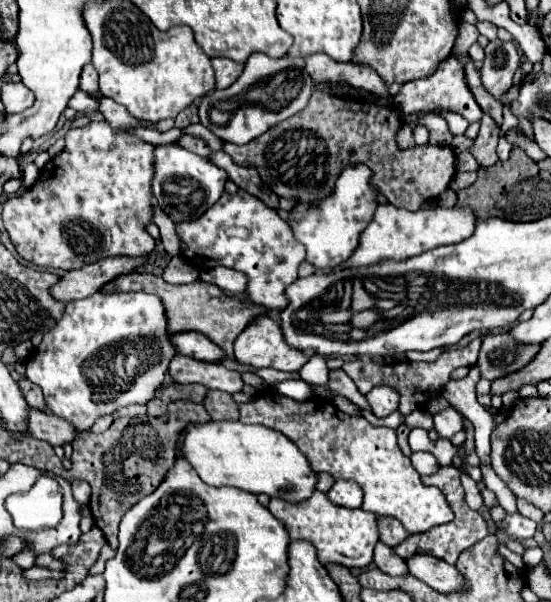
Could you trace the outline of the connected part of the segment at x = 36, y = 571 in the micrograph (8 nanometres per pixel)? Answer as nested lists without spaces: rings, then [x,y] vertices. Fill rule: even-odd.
[[[34,566],[34,568],[26,570],[24,576],[26,576],[26,578],[32,578],[32,580],[42,580],[42,578],[64,578],[64,572],[48,570],[48,568],[42,568],[42,566]]]

